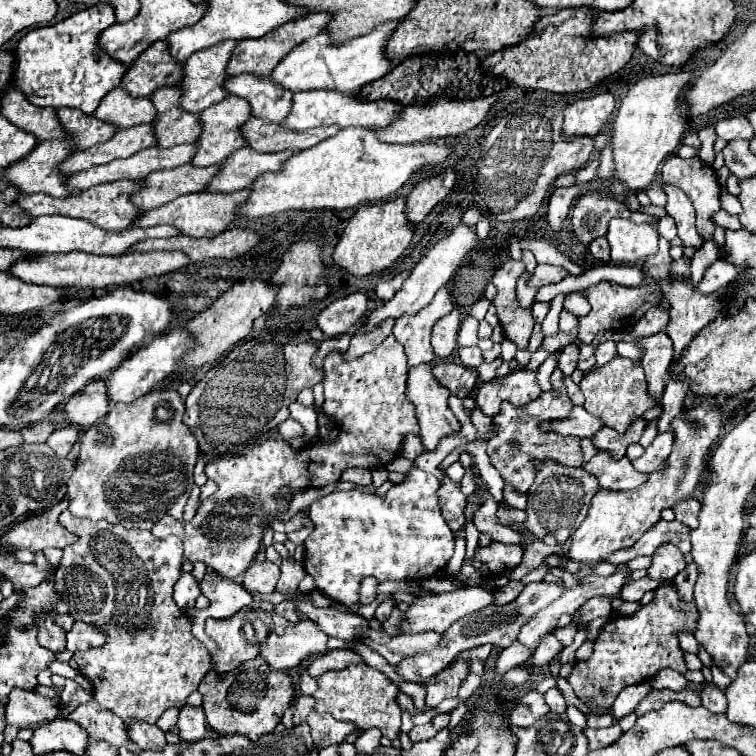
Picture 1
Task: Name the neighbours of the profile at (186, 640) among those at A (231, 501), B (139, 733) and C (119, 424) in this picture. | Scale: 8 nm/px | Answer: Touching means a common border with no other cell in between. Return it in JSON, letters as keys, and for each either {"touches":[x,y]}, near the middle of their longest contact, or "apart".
{"A":{"touches":[167,537]},"B":{"touches":[141,721]},"C":{"touches":[91,519]}}

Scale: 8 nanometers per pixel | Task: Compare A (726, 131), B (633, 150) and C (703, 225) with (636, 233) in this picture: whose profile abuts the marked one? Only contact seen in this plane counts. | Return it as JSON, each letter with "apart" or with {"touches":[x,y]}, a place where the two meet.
{"A":"apart","B":"apart","C":"apart"}

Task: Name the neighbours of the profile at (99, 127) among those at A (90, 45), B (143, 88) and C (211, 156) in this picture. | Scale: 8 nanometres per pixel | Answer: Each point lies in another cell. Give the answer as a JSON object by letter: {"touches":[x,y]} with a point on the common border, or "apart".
{"A":{"touches":[77,108]},"B":"apart","C":"apart"}

